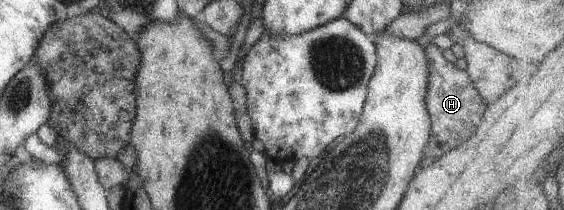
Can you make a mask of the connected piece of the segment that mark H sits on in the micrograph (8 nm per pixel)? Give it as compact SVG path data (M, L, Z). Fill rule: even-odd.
M429 43L424 47L428 60L429 76L425 91L425 106L430 116L430 135L423 149L423 162L442 157L453 147L459 146L475 132L480 123L486 104L481 100L476 88L465 70L446 61L442 50Z

